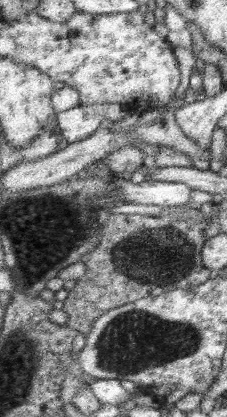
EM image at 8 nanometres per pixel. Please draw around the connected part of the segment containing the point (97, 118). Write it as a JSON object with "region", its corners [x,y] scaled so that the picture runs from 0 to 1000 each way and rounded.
{"region":[[[537,249],[357,252],[251,273],[242,305],[282,343],[322,343],[405,326],[458,288],[515,293],[573,276]]]}

